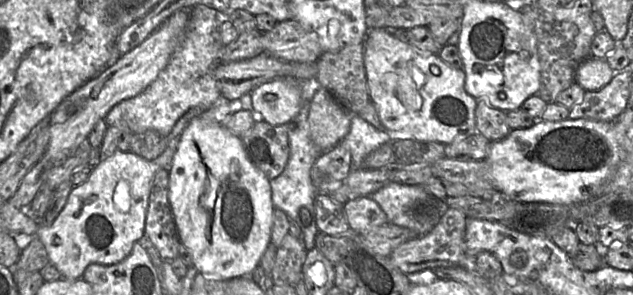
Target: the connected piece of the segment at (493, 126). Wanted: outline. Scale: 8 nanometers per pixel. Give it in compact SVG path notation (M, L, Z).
M478 100L475 109L476 131L489 141L502 140L509 133L505 111L489 106L485 101Z

